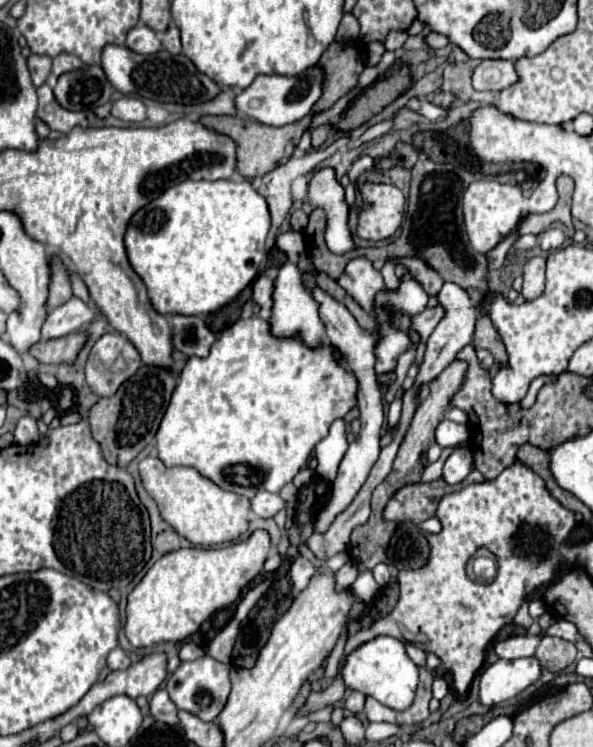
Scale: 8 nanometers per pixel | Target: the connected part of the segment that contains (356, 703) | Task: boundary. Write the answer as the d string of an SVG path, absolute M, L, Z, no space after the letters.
M352 692L352 694L346 698L346 708L356 714L356 712L360 712L360 710L364 708L364 700L366 700L366 696L364 696L362 692Z

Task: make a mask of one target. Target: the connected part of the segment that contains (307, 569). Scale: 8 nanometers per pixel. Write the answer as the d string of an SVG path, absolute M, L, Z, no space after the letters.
M296 558L290 566L290 576L292 576L292 582L294 582L294 590L296 592L304 590L314 574L316 574L316 568L314 568L312 562L308 562L304 558Z

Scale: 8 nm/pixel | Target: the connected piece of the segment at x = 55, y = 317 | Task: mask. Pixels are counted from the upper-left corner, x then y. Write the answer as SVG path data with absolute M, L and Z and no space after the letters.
M72 296L70 302L52 310L42 326L42 340L54 340L78 332L84 324L96 318L96 310L84 304L80 298Z

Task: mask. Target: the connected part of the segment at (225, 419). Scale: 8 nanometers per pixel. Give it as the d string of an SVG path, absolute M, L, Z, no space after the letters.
M252 316L250 318L242 318L242 320L234 322L232 326L228 326L226 330L222 330L222 334L214 342L214 346L210 348L210 354L206 358L188 358L186 366L180 372L178 384L176 384L176 388L172 392L170 404L168 404L164 416L162 416L158 432L156 432L158 458L168 468L170 466L190 466L190 468L196 468L204 478L212 480L222 490L228 490L228 492L234 492L234 494L240 494L240 496L246 496L246 498L254 498L256 492L260 492L260 490L280 492L284 484L292 482L292 478L302 468L306 468L310 452L328 434L328 428L334 422L334 418L346 416L346 412L356 406L356 390L358 390L358 382L354 382L354 374L350 374L350 370L346 370L346 366L342 366L342 364L338 364L334 360L332 346L322 346L318 350L310 350L298 338L274 338L270 334L268 322L262 320L262 318L252 318Z

